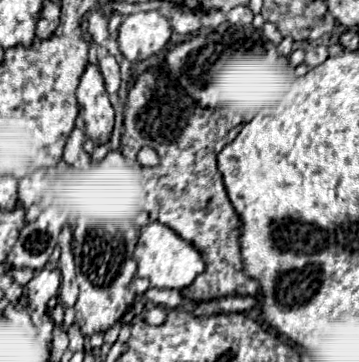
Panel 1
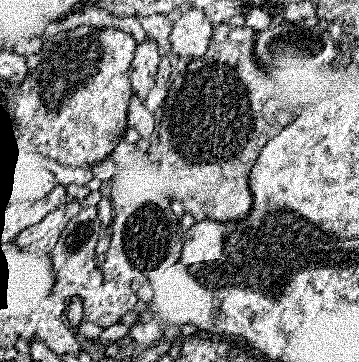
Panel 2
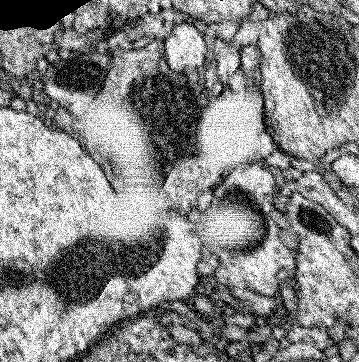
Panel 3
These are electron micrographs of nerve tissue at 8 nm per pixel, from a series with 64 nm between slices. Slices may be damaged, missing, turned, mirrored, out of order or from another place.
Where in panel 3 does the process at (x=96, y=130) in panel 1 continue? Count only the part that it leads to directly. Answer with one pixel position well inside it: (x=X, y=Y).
(x=229, y=58)

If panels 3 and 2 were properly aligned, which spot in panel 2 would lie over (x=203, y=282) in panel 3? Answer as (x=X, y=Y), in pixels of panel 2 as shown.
(x=147, y=305)

